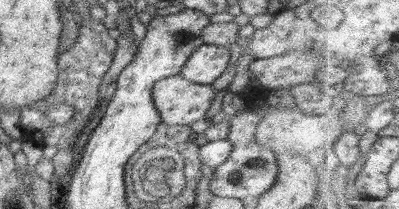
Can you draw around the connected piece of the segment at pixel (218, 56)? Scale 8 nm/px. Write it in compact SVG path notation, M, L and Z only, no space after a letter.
M202 44L188 58L181 75L196 84L212 85L229 65L232 49L214 44Z

